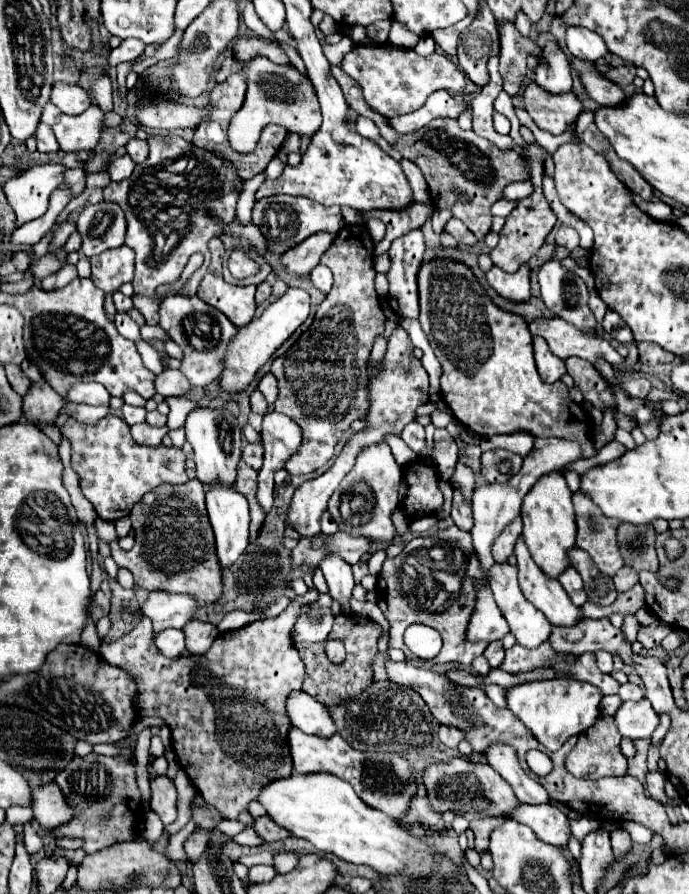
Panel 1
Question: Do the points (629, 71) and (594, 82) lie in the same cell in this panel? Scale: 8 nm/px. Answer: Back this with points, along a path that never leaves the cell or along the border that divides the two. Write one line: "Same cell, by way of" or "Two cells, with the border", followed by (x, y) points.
Two cells, with the border (603, 74), (604, 77), (606, 77), (606, 79), (609, 79), (611, 82), (614, 82), (615, 84), (618, 84), (621, 87)

